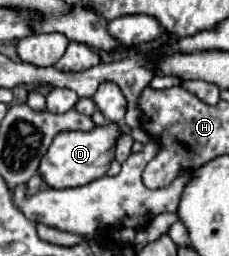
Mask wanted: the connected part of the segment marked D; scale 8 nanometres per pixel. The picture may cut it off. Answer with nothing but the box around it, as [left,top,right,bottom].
[39,123,119,189]

